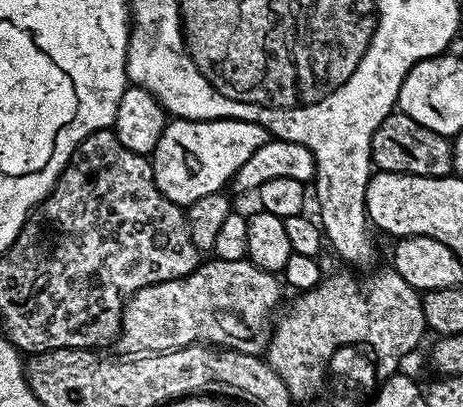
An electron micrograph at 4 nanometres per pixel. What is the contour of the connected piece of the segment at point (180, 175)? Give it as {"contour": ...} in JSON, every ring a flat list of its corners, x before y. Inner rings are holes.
{"contour":[[174,118,167,121,164,132,160,136,160,144,156,144,152,155,152,169,154,172,154,183,168,200,172,200,183,208,191,206,200,196,217,194,223,189,222,186,233,179,234,173,268,140,268,135,263,126,256,122,245,122,235,118,213,118,207,122,194,122,190,118]]}

